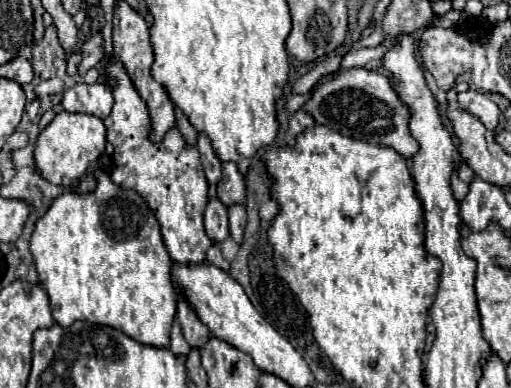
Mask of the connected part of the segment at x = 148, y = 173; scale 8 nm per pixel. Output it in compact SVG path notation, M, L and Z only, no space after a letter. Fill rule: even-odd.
M108 56L108 60L104 62L104 72L112 74L112 78L116 78L116 86L112 90L114 94L114 108L110 112L110 116L104 120L106 126L106 136L108 142L114 146L114 154L112 154L112 170L110 170L110 178L116 186L120 188L132 188L136 190L150 206L150 210L154 212L154 216L158 218L160 230L162 230L162 238L164 244L168 248L168 254L172 256L172 260L182 262L182 264L200 264L206 260L206 250L212 246L212 240L206 236L204 232L204 208L208 204L208 182L204 182L204 170L200 170L200 154L196 154L194 146L188 146L184 142L184 138L180 136L178 128L168 130L168 134L164 136L162 144L154 144L148 140L150 134L150 116L148 116L148 108L144 104L144 100L140 98L140 94L134 90L132 82L128 80L128 76L124 74L124 68L118 60L112 60L112 56Z

